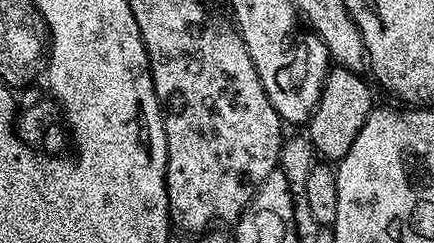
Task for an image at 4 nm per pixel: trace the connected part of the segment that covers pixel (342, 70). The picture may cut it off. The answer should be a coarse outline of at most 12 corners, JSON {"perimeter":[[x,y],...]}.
{"perimeter":[[332,66],[305,131],[338,161],[369,117],[372,84]]}

